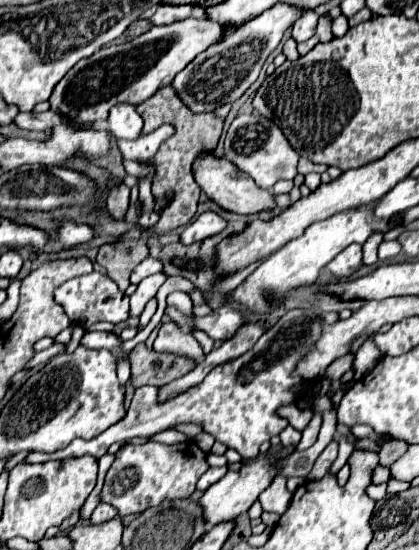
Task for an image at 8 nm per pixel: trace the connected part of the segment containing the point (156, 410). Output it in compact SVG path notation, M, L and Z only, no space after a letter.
M292 310L286 316L282 316L276 322L276 326L266 330L266 334L256 342L256 346L250 352L236 360L216 366L204 378L202 384L190 388L188 392L184 392L184 396L176 396L176 400L168 400L168 404L156 404L158 388L140 386L136 388L128 414L116 426L108 428L92 440L76 438L68 448L54 454L33 452L24 461L36 464L80 454L102 458L114 442L136 436L152 436L180 422L202 422L204 432L212 434L228 448L234 448L242 456L242 460L254 460L260 452L260 444L270 440L272 436L278 436L288 426L288 420L280 418L276 414L276 408L286 402L296 402L296 398L312 394L310 390L306 390L306 394L292 390L292 386L304 382L300 376L292 376L292 370L300 362L300 356L304 356L304 352L312 348L312 342L320 338L320 330L322 320L314 310Z

